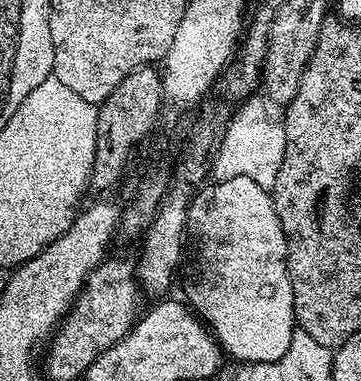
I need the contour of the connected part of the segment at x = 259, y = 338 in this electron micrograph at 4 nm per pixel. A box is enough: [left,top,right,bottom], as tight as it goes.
[186,178,296,364]

